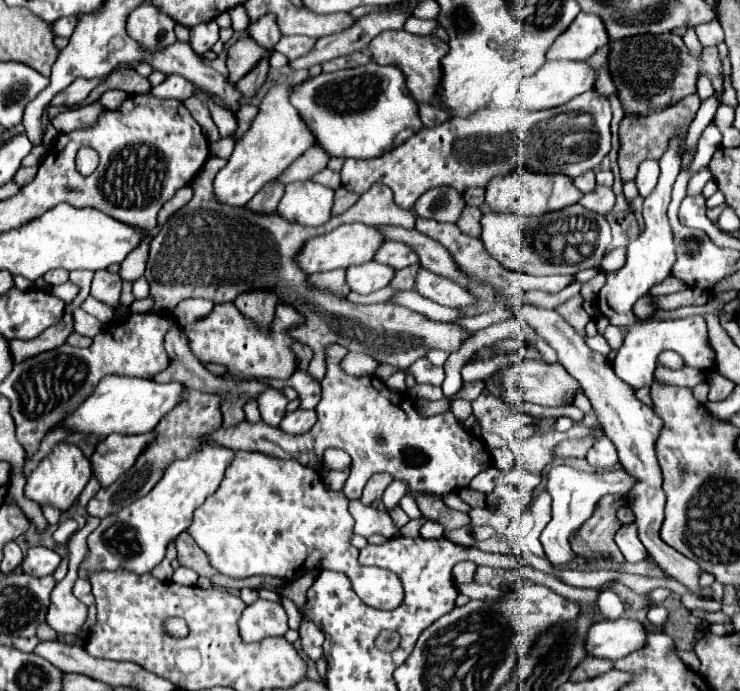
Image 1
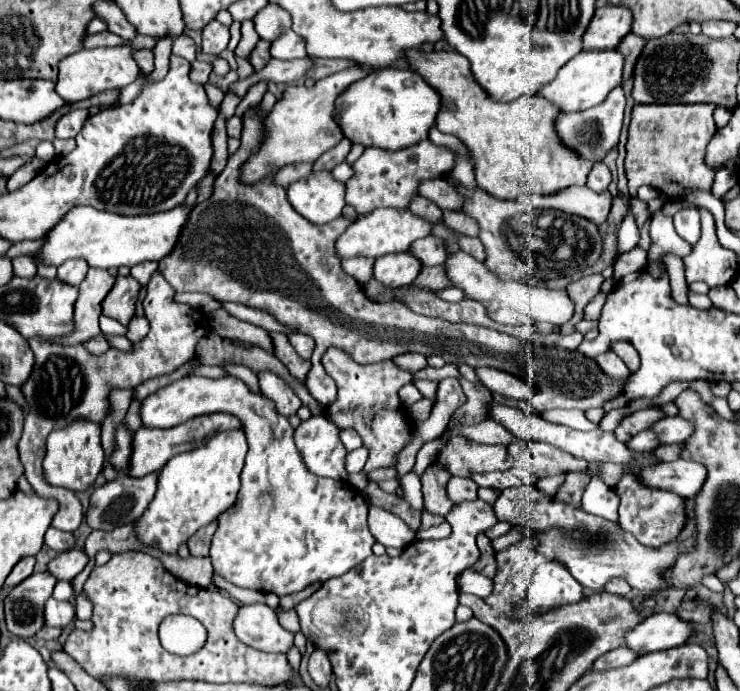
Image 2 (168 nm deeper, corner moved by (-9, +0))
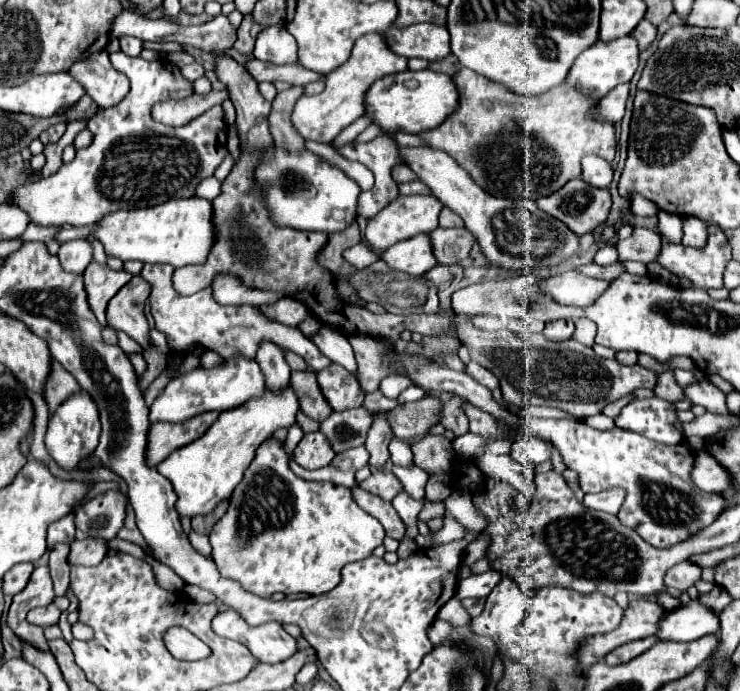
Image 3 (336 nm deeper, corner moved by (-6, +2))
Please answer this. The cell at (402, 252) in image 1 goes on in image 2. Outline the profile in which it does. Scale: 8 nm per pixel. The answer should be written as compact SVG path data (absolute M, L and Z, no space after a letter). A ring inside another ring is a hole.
M428 235L412 243L410 253L416 255L422 261L422 265L444 265L448 259L446 243L434 235Z

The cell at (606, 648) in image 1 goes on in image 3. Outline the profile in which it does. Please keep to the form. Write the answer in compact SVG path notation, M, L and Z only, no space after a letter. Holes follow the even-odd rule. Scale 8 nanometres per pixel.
M691 601L685 607L665 613L655 637L659 641L695 641L703 635L715 633L717 629L719 617L699 601Z

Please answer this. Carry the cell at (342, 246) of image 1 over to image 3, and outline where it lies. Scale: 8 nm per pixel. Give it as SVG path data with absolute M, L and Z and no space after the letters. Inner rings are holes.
M399 195L391 205L387 205L385 209L381 209L381 213L377 213L373 219L369 219L369 223L365 227L365 241L371 245L371 249L385 251L399 241L433 231L437 227L439 211L441 211L441 201L437 201L437 197L423 197L423 195L403 197L403 195Z

